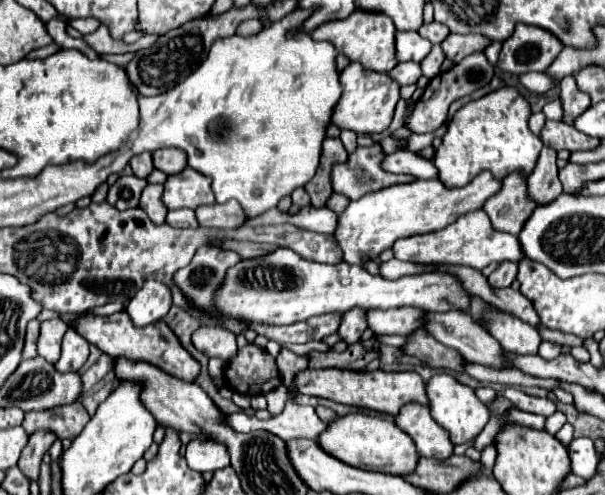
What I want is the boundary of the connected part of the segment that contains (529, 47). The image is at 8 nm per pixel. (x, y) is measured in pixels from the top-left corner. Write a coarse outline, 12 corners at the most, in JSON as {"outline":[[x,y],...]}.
{"outline":[[518,24],[498,68],[546,72],[562,48],[548,30]]}

